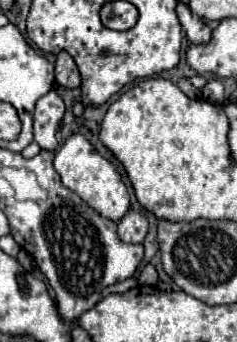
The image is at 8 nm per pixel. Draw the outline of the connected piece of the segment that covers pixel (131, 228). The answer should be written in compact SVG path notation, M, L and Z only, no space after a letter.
M129 211L119 221L117 235L125 243L143 243L145 235L147 235L147 219L145 219L145 215L141 215L137 211Z

